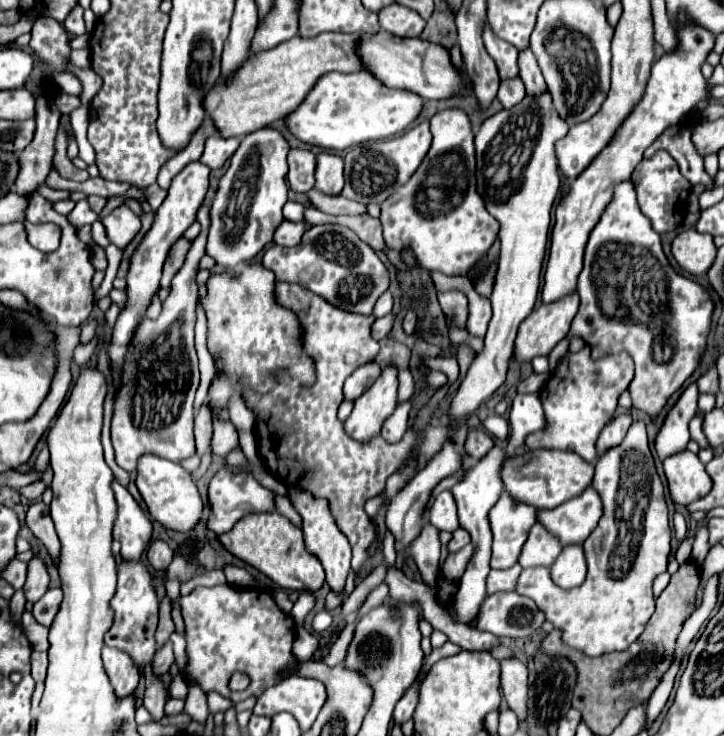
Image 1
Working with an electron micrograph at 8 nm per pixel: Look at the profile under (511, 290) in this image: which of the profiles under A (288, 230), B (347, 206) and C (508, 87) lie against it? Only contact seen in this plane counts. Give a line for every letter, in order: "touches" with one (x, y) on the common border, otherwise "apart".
A: apart
B: apart
C: touches (516, 104)

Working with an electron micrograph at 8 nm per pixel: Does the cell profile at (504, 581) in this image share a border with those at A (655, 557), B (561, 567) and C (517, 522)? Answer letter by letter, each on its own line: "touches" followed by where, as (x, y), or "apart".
A: touches (518, 579)
B: apart
C: touches (506, 568)

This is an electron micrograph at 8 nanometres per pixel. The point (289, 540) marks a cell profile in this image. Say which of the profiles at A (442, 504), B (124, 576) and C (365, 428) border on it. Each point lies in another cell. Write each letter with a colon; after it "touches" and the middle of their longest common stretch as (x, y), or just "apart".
A: apart
B: apart
C: apart

